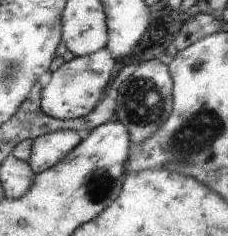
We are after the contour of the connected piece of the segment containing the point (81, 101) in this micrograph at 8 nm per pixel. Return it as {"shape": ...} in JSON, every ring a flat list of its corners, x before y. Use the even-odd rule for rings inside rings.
{"shape":[[108,48,101,49,93,55,74,57,64,62,51,76,42,91,42,108,47,115,60,120,73,120,87,117,106,96,113,69,117,63]]}

